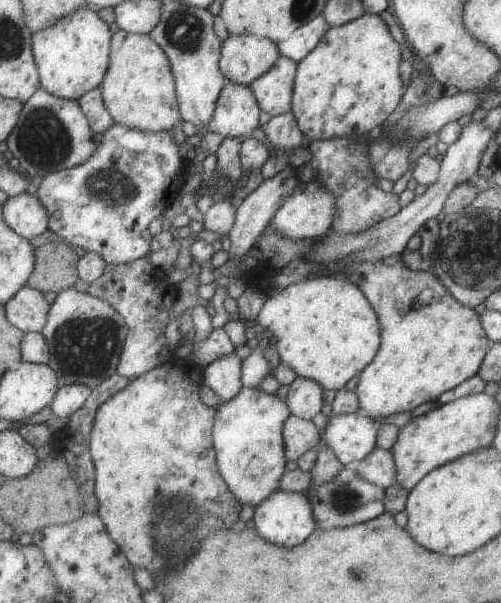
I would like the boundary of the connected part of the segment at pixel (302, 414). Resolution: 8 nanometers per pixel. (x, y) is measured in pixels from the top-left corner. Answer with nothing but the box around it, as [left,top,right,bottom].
[285,376,323,420]

